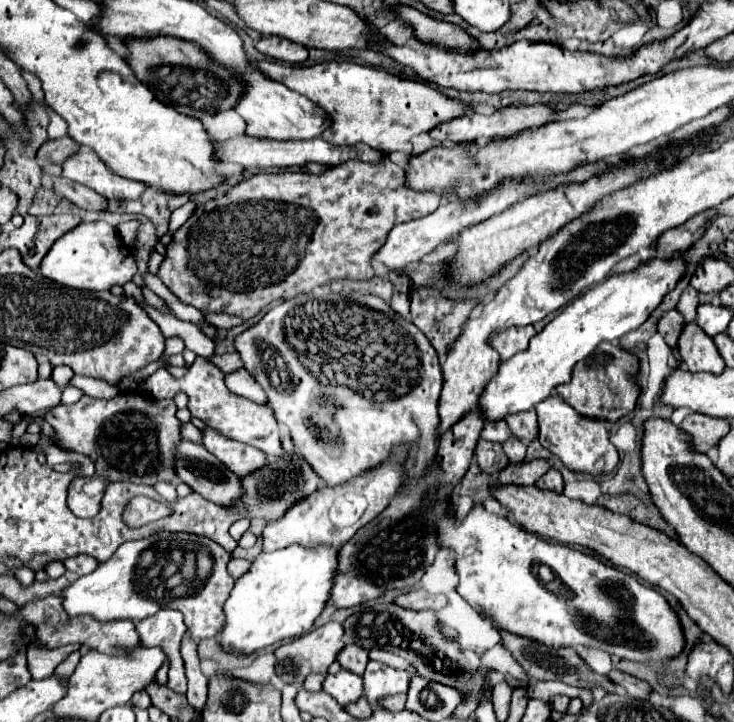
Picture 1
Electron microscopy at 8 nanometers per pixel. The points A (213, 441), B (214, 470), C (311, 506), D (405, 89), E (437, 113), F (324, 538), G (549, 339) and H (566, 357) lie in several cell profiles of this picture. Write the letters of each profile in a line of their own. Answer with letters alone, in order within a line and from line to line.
A
B
C F
D E
G H

